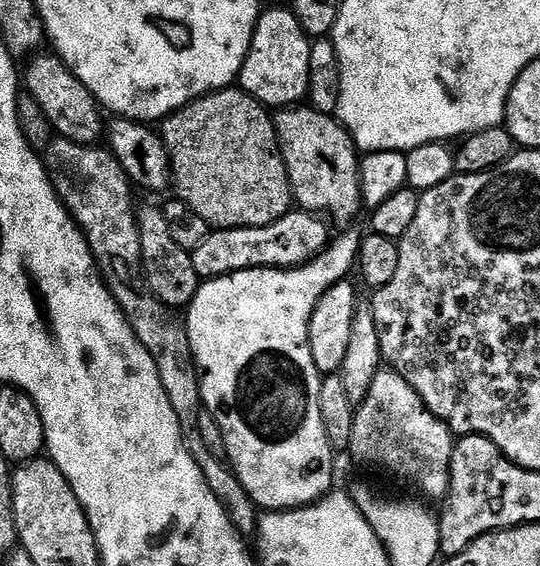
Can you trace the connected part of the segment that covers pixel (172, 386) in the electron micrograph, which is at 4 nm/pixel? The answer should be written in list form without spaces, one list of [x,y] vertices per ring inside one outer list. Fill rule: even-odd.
[[[59,136],[46,147],[45,165],[54,182],[59,197],[64,203],[69,204],[73,217],[83,227],[91,249],[95,251],[96,259],[103,260],[110,248],[111,242],[106,236],[110,230],[123,226],[119,234],[123,239],[119,242],[115,254],[105,262],[105,278],[109,283],[112,293],[115,294],[123,313],[135,335],[143,341],[143,347],[155,358],[155,363],[161,376],[161,384],[165,388],[173,408],[177,412],[177,420],[183,429],[183,436],[191,454],[197,460],[209,488],[227,509],[240,534],[254,535],[259,528],[260,511],[252,498],[247,495],[246,488],[239,483],[239,477],[234,469],[201,436],[200,415],[203,409],[203,388],[198,366],[191,351],[191,341],[187,335],[187,327],[181,321],[174,309],[155,296],[147,287],[147,280],[143,273],[143,249],[139,243],[139,227],[137,222],[137,201],[131,191],[132,179],[128,178],[122,164],[118,162],[110,149],[98,150],[95,144],[75,142],[72,138]],[[96,194],[99,198],[107,198],[107,206],[91,206],[91,197]],[[219,457],[221,459],[219,459]],[[223,462],[224,463],[223,463]]]

